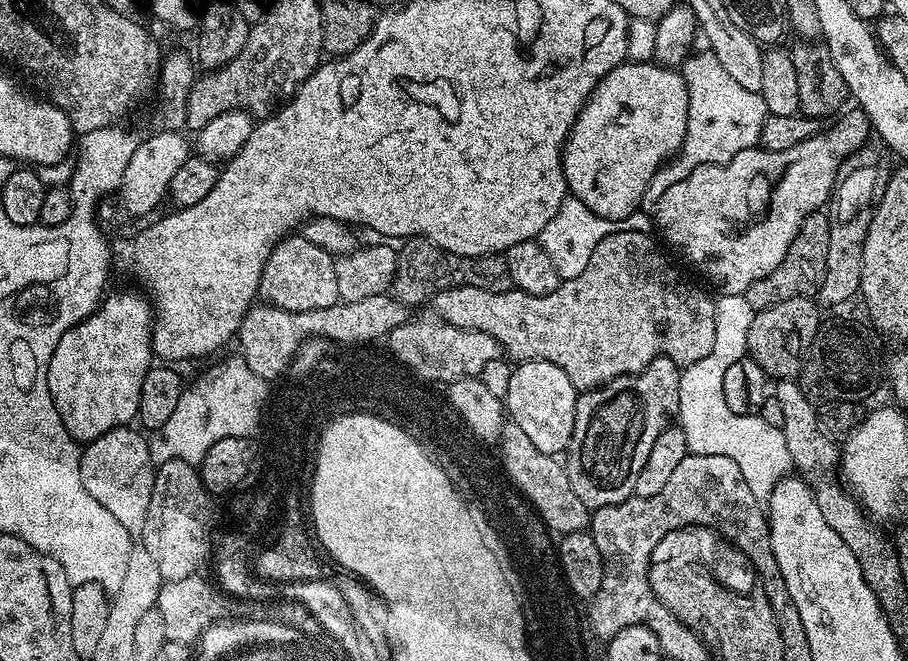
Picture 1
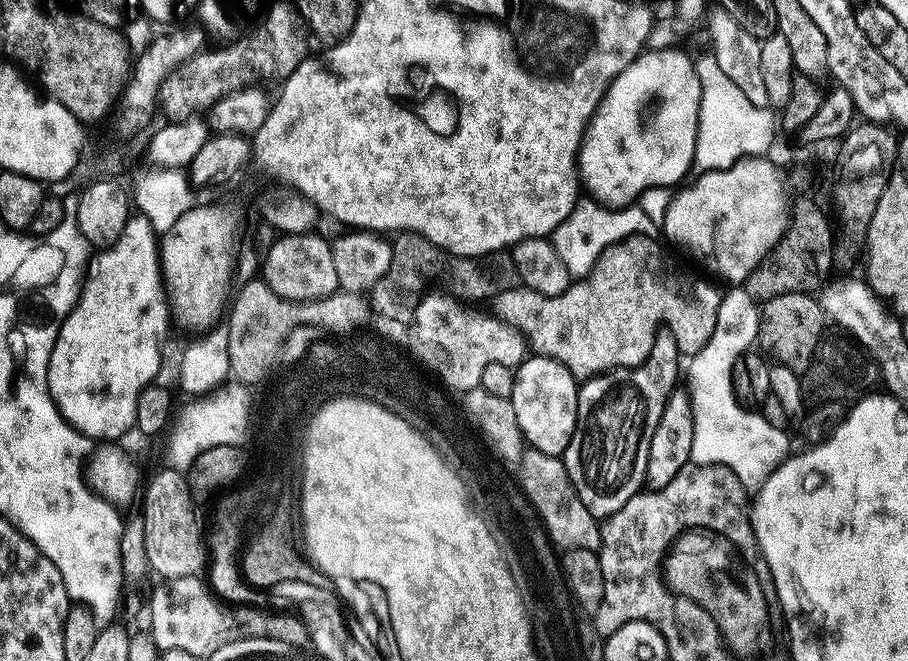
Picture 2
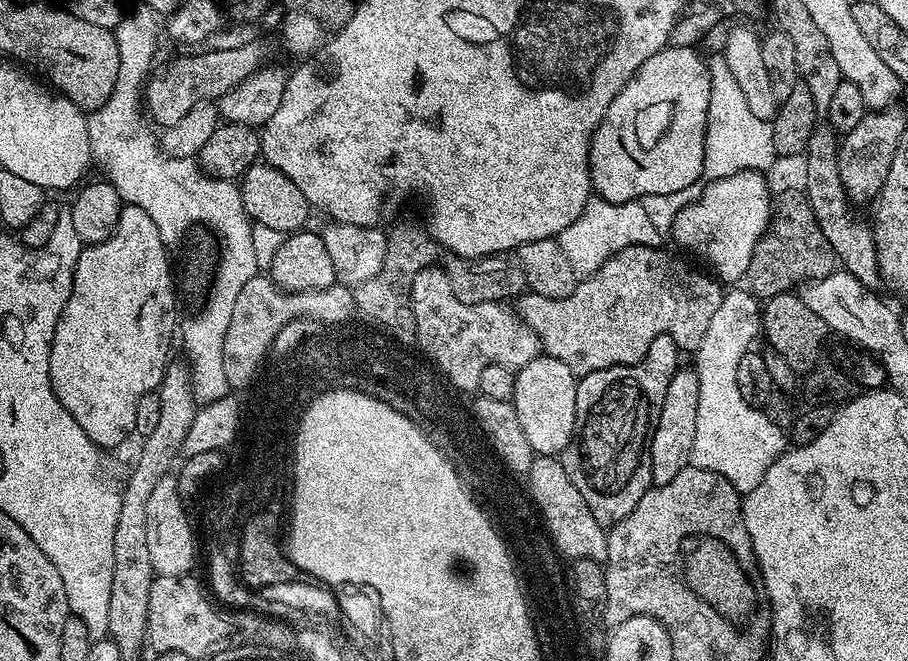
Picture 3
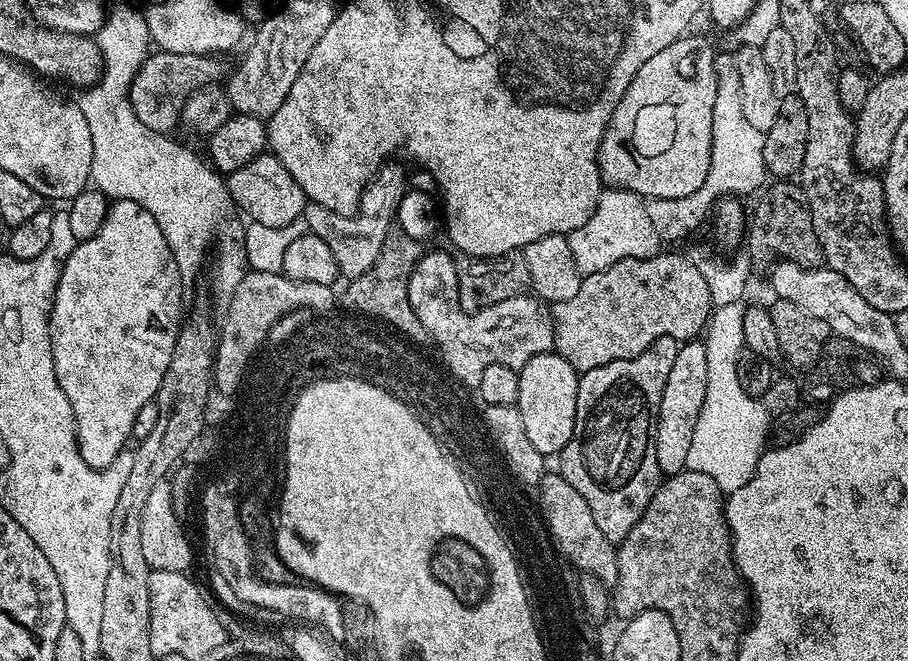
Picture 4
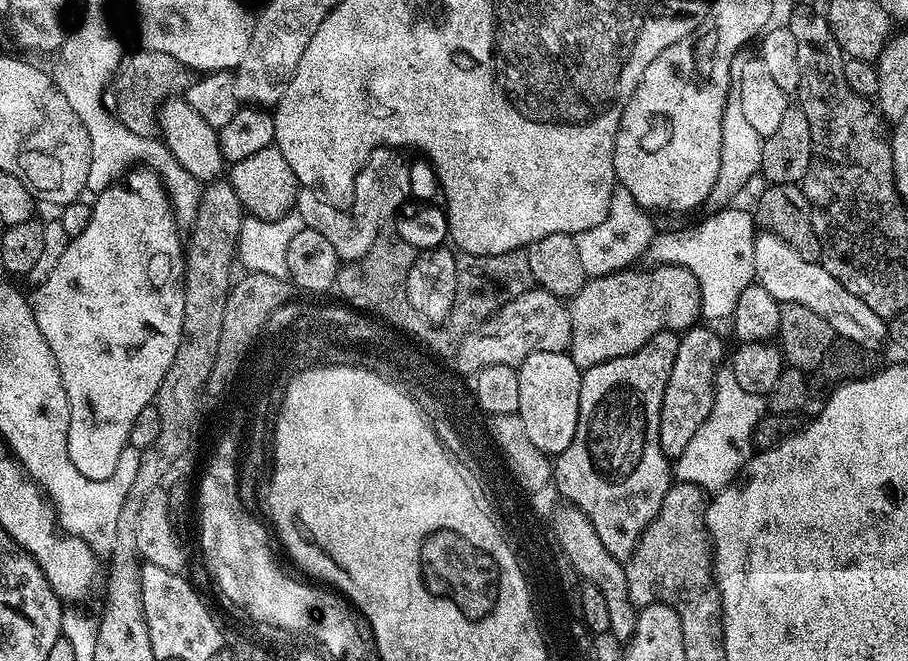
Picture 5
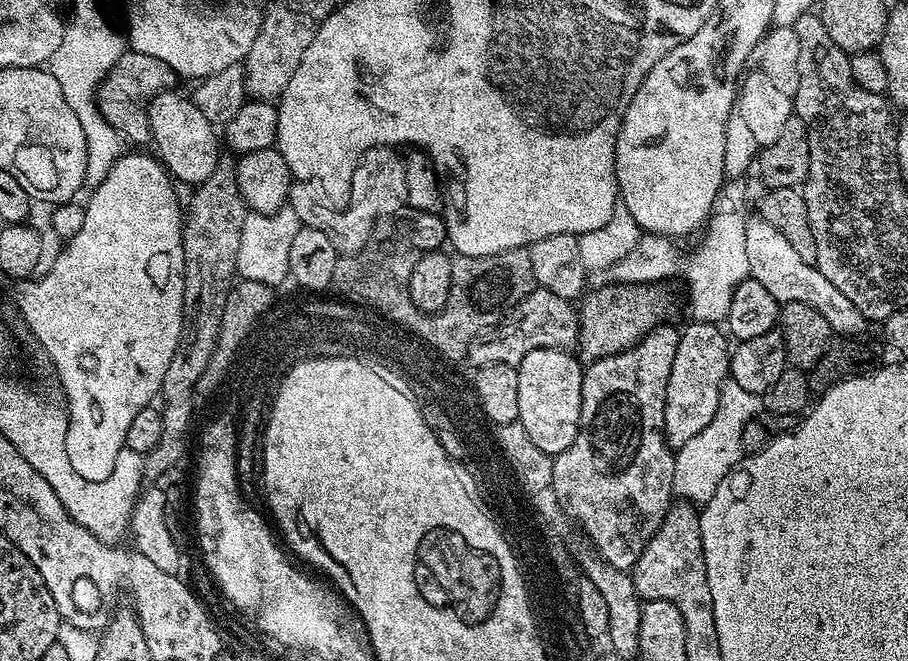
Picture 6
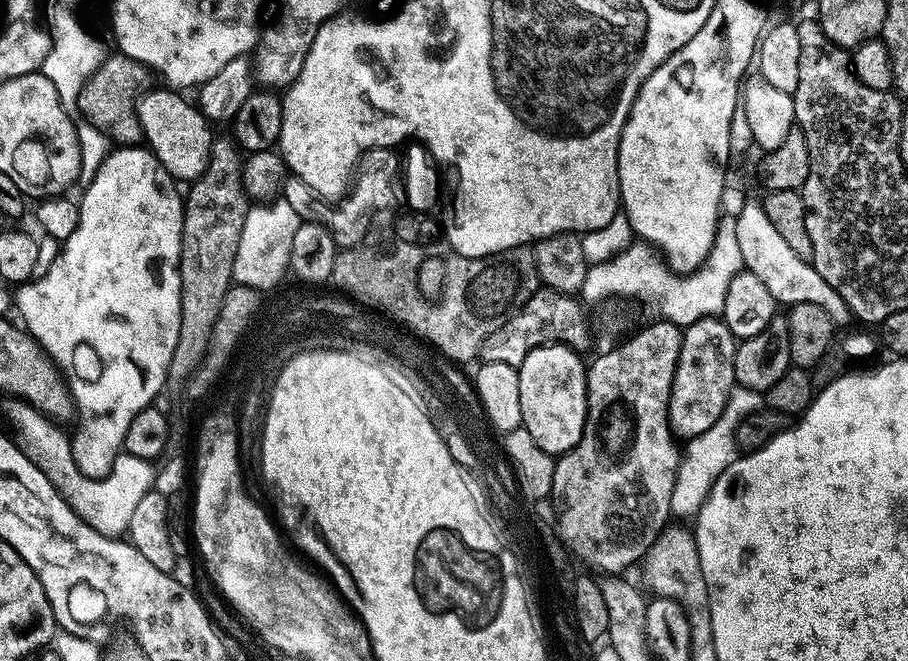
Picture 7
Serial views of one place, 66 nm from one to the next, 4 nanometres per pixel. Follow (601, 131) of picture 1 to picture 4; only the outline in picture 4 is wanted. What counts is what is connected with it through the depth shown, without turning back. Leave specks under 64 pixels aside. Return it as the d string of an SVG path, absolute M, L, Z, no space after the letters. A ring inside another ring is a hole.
M702 36L699 40L688 40L681 38L673 42L670 46L660 48L638 74L634 74L634 82L622 94L622 102L614 110L614 114L608 123L608 129L604 132L604 137L600 143L600 152L596 160L600 163L600 179L605 185L613 188L624 188L628 192L637 192L642 198L653 200L673 200L674 198L691 198L695 192L699 193L706 182L706 174L710 170L710 154L712 153L712 123L714 122L714 98L716 97L716 57L717 53L708 49L708 40Z

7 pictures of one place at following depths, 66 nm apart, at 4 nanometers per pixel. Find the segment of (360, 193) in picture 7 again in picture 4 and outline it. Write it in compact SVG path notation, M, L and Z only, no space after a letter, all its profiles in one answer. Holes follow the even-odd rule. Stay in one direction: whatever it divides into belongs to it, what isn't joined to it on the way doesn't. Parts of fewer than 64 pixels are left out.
M385 162L381 164L379 172L368 183L364 193L360 196L360 208L355 216L343 216L326 210L321 204L308 202L302 217L308 223L311 235L322 238L326 246L330 246L330 254L334 254L337 273L341 277L351 278L366 274L374 262L378 262L378 254L382 254L384 240L396 219L396 210L402 198L410 188L409 177L400 164Z

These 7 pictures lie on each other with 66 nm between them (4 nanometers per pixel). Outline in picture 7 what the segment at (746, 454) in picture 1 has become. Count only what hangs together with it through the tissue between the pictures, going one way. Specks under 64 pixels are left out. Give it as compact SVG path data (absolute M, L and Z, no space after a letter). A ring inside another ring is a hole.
M749 388L734 390L731 395L728 396L728 402L720 415L720 420L714 422L714 426L710 426L710 430L702 430L702 434L691 437L691 439L683 445L678 478L674 482L674 494L677 498L682 498L682 500L685 495L684 500L688 503L689 513L695 514L699 512L704 504L705 498L710 494L714 482L722 474L722 470L729 468L729 466L738 459L736 428L750 415L751 412L761 411L761 400L761 393L750 390ZM736 404L740 404L740 408L736 408ZM703 444L705 444L705 458L708 460L716 460L716 465L714 465L713 468L700 468L697 472L692 472L696 468L696 459L700 456L700 447L702 447Z

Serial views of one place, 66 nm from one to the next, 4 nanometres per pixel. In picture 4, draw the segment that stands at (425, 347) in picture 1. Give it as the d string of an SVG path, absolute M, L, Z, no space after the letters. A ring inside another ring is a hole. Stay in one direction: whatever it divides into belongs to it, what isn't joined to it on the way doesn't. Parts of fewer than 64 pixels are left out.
M425 251L410 274L409 284L412 307L437 335L448 359L447 371L455 380L465 386L475 386L486 366L501 364L519 370L530 358L553 351L556 331L551 311L531 294L506 298L506 302L497 302L477 312L464 311L458 298L456 261L453 253L448 252Z

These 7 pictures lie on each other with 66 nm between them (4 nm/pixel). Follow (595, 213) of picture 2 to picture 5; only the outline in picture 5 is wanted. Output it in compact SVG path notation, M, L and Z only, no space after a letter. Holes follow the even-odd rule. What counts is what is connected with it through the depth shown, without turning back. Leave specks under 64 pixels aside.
M617 187L610 198L610 210L598 226L575 233L578 255L585 277L605 276L631 268L643 257L654 235L649 213L624 188Z

